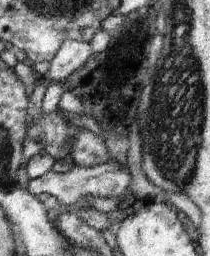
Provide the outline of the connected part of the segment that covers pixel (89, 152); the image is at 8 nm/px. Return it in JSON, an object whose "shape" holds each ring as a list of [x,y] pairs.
{"shape":[[[86,128],[74,135],[70,154],[75,166],[80,167],[93,167],[112,159],[106,148],[104,135],[97,136]]]}

